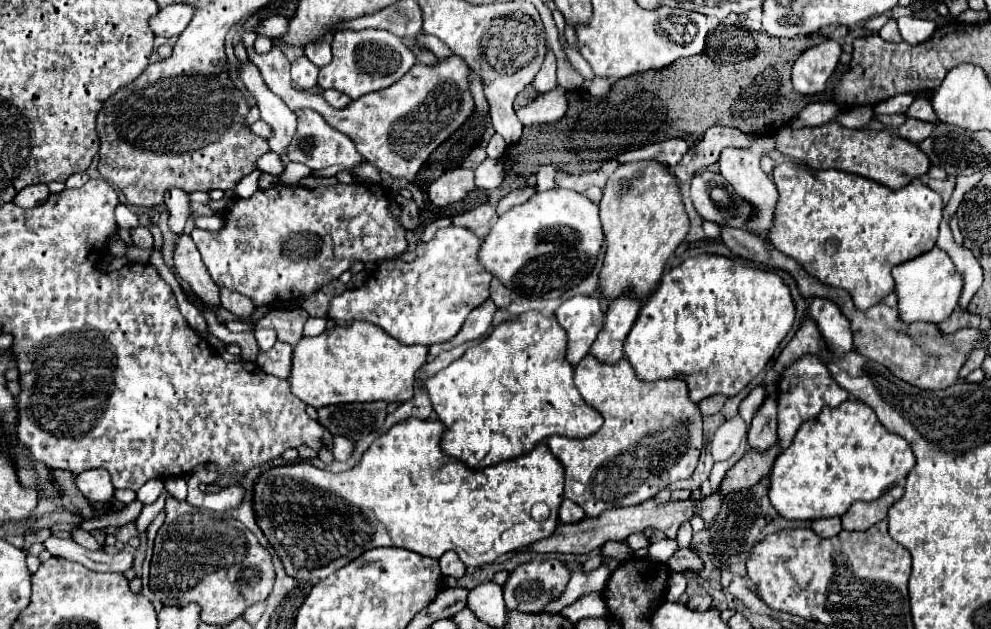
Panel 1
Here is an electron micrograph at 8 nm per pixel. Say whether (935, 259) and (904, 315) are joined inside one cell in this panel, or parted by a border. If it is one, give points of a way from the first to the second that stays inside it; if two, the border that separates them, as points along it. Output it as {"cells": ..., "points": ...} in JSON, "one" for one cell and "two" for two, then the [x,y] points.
{"cells":"one","points":[[907,315]]}

